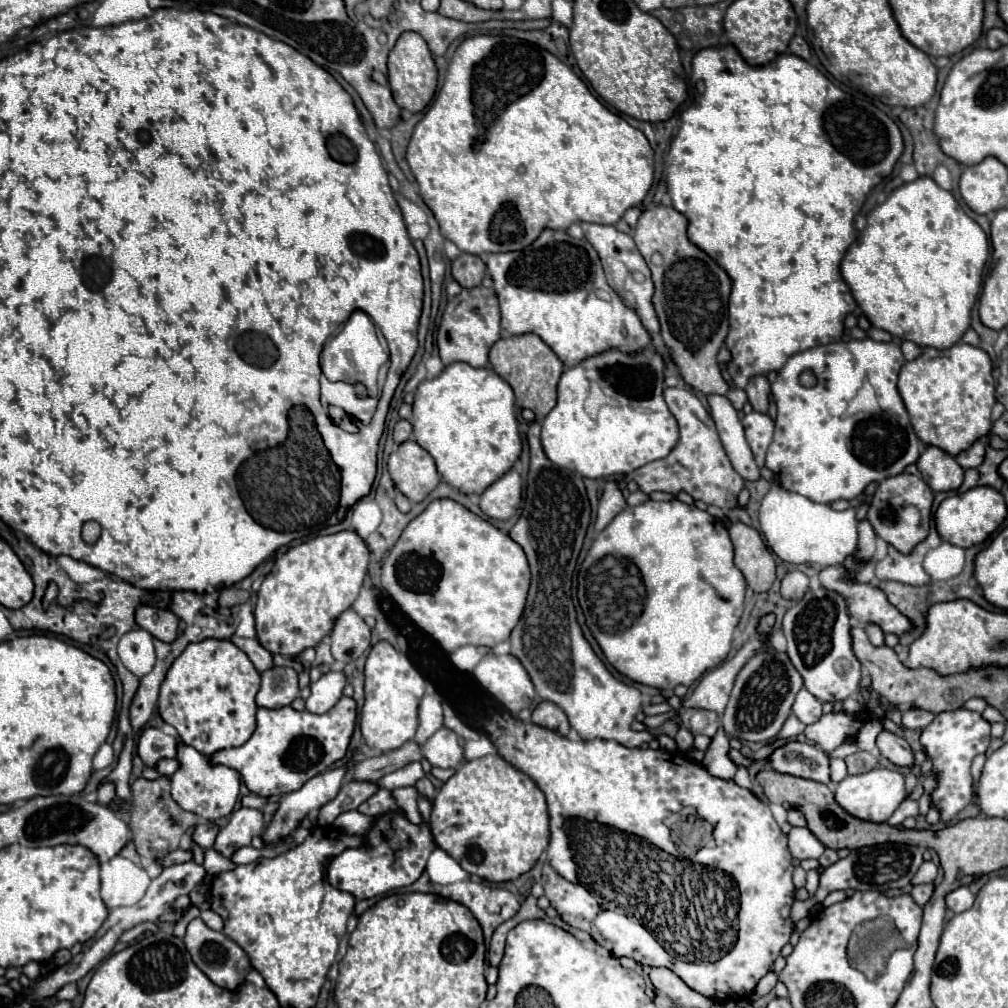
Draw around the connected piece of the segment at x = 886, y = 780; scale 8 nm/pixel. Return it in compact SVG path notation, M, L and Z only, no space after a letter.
M876 767L868 773L860 775L850 775L842 779L836 787L836 803L846 809L850 815L858 819L868 819L874 823L884 823L888 817L898 809L898 805L906 797L906 787L904 787L904 775L898 771L890 771L884 767Z

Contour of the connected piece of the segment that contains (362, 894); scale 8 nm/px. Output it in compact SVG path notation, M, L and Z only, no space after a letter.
M402 811L384 813L374 819L370 831L364 835L364 845L344 849L328 865L328 881L340 891L352 893L356 899L370 899L392 889L412 885L424 871L430 853L438 849L428 823L410 823Z

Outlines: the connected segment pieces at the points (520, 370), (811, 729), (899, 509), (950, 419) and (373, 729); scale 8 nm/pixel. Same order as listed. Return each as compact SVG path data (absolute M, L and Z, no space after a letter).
M534 333L502 337L490 349L490 363L502 379L510 383L516 395L516 405L522 409L532 409L536 413L536 421L544 421L544 417L552 411L556 403L556 383L562 375L562 361L556 353Z
M844 711L828 713L828 715L822 715L820 721L808 725L804 735L810 741L818 743L828 753L828 751L836 749L838 745L842 745L844 741L854 739L862 727L862 719L870 719L870 715L868 713L848 715Z
M900 473L878 483L878 489L870 501L868 519L878 537L898 547L898 551L910 551L914 543L926 539L926 531L930 527L930 509L932 509L932 491L930 487L926 487L920 475Z
M956 343L950 349L934 349L926 347L920 357L904 363L898 375L898 391L902 395L902 401L906 405L906 411L910 415L910 423L916 431L916 435L926 443L934 447L942 447L942 451L950 455L958 455L960 451L968 449L976 439L984 437L992 429L992 405L994 405L994 389L996 381L992 377L992 361L986 351L974 345Z
M378 641L364 667L364 707L360 713L360 729L368 747L378 751L392 751L414 739L418 727L418 705L424 695L426 679L412 665L412 661L396 651L388 641Z

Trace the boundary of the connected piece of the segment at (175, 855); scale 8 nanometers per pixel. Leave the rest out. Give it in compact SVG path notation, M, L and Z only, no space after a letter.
M176 849L170 855L166 855L164 859L160 859L162 867L170 867L172 863L184 863L186 859L192 859L192 851L184 851L184 849Z

